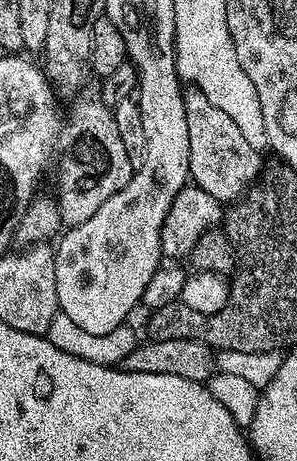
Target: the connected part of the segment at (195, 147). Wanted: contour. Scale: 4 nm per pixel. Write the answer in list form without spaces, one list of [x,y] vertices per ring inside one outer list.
[[[184,92],[183,103],[185,119],[189,123],[190,180],[221,203],[238,201],[259,180],[259,174],[265,168],[265,161],[259,158],[260,150],[252,147],[245,135],[241,135],[241,127],[237,127],[231,117],[213,107],[204,93]]]

